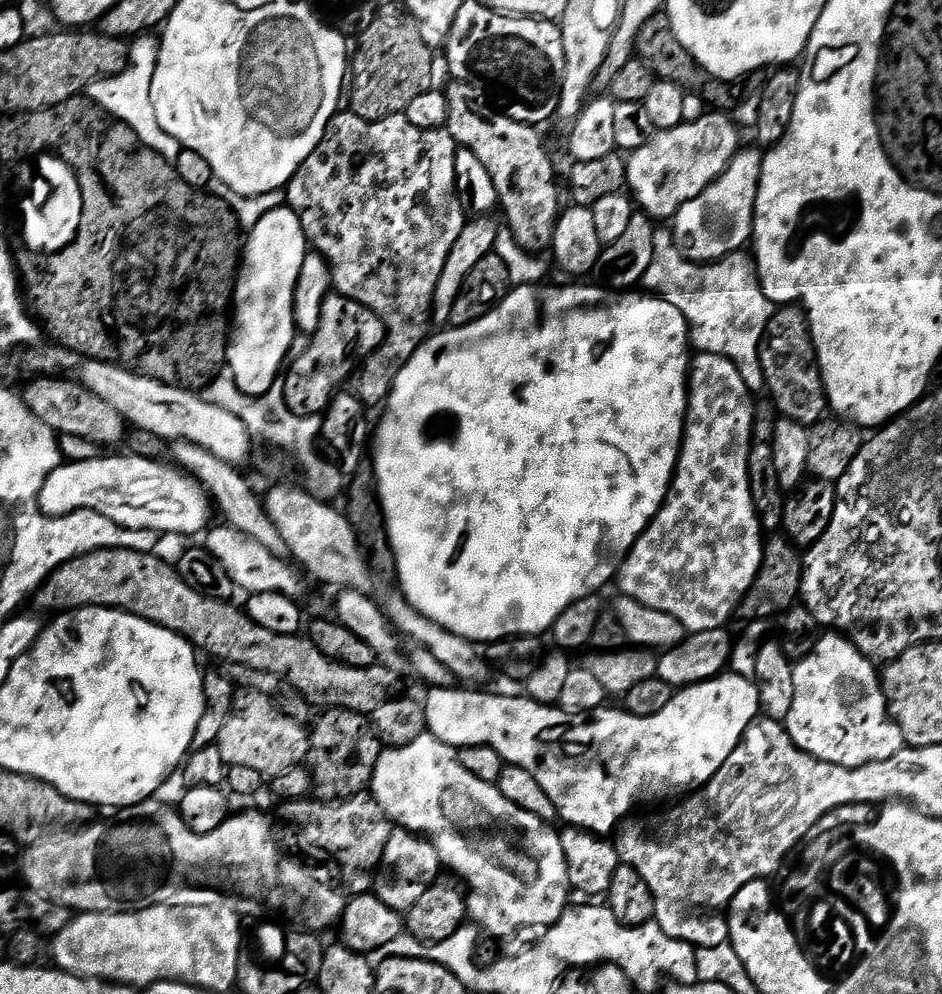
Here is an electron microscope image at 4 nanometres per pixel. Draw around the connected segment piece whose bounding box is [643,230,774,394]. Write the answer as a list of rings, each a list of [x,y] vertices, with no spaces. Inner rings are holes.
[[[657,230],[654,234],[654,262],[650,262],[650,270],[646,270],[643,287],[651,295],[670,302],[670,306],[674,306],[684,315],[688,323],[691,347],[697,353],[709,352],[732,360],[736,369],[742,374],[742,382],[746,382],[748,391],[759,394],[766,388],[764,371],[760,369],[760,343],[772,317],[774,303],[772,304],[771,298],[768,297],[771,295],[760,284],[760,275],[756,273],[753,257],[744,255],[723,256],[720,260],[711,262],[687,260],[676,247],[676,240],[672,237],[671,231]]]

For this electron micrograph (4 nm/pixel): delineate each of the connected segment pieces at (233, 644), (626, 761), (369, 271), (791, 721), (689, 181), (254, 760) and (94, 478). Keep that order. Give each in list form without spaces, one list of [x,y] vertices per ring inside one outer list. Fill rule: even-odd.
[[[99,548],[96,552],[88,552],[85,556],[74,558],[54,570],[44,579],[43,584],[36,589],[34,601],[41,608],[39,611],[56,614],[78,608],[119,608],[122,612],[129,612],[146,622],[154,622],[182,638],[186,638],[193,648],[213,656],[216,660],[224,660],[228,664],[246,666],[250,670],[262,670],[266,674],[274,674],[285,684],[294,686],[308,699],[309,705],[317,709],[345,708],[351,712],[370,714],[378,710],[388,700],[397,695],[397,673],[391,668],[385,668],[377,662],[368,668],[351,668],[345,664],[334,662],[322,655],[303,635],[287,636],[274,633],[260,626],[254,618],[248,616],[243,607],[235,608],[235,603],[227,600],[215,600],[198,594],[198,590],[190,590],[186,582],[182,582],[179,571],[172,568],[152,552],[135,552],[129,548]]]
[[[721,674],[712,680],[679,689],[672,700],[650,718],[638,718],[611,706],[595,708],[586,714],[570,714],[558,706],[529,700],[524,694],[495,696],[492,692],[471,692],[468,688],[471,687],[427,689],[428,697],[423,697],[422,703],[430,735],[457,750],[470,746],[490,746],[498,750],[505,765],[518,766],[538,781],[550,802],[554,802],[557,817],[561,821],[564,819],[565,825],[583,828],[601,838],[619,829],[639,796],[644,800],[671,801],[708,784],[710,778],[722,770],[726,758],[734,754],[744,731],[762,712],[755,683],[733,674]]]
[[[350,110],[337,111],[335,118],[328,124],[326,134],[322,142],[302,162],[302,166],[294,174],[294,178],[288,183],[286,189],[286,204],[292,211],[300,215],[302,230],[308,238],[308,243],[315,251],[319,252],[332,267],[332,282],[335,291],[339,295],[350,298],[378,314],[384,323],[386,333],[380,349],[359,365],[358,375],[355,377],[354,395],[366,406],[372,404],[383,405],[392,392],[394,382],[398,378],[400,368],[410,362],[410,358],[418,351],[420,345],[428,339],[432,323],[432,303],[434,302],[434,290],[438,290],[438,278],[442,275],[442,266],[446,266],[446,258],[450,258],[450,250],[454,250],[454,242],[458,242],[458,234],[462,234],[466,223],[464,207],[460,205],[460,195],[456,192],[456,139],[444,128],[434,130],[421,130],[414,126],[403,114],[387,116],[385,120],[363,120],[358,118]]]
[[[843,634],[821,635],[808,656],[795,661],[794,702],[786,727],[796,747],[815,760],[843,768],[894,758],[906,747],[902,730],[888,714],[877,665]]]
[[[715,110],[689,124],[657,131],[646,146],[627,157],[626,188],[639,211],[648,213],[657,221],[675,217],[677,210],[698,198],[698,194],[702,194],[702,190],[713,184],[726,166],[730,166],[742,147],[740,133],[741,129],[731,115]]]
[[[240,690],[237,691],[230,714],[226,718],[226,726],[222,726],[218,747],[225,765],[250,766],[250,770],[258,770],[264,777],[271,778],[282,774],[282,770],[290,770],[307,761],[309,733],[304,727],[305,725],[301,721],[291,720],[286,714],[277,710],[273,697]]]
[[[124,454],[124,456],[101,455],[98,460],[86,462],[64,462],[59,468],[55,468],[46,478],[46,482],[40,491],[40,509],[47,516],[65,516],[71,512],[77,512],[85,508],[91,512],[102,514],[123,528],[134,530],[150,530],[157,534],[173,532],[176,536],[192,536],[195,532],[203,533],[209,527],[214,508],[210,503],[209,493],[203,484],[191,474],[179,472],[179,467],[171,468],[171,463],[159,460],[147,460],[146,458]]]

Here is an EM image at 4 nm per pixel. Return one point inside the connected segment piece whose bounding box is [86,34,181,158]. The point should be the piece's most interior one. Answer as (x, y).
(126, 96)

